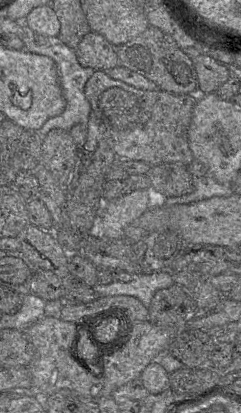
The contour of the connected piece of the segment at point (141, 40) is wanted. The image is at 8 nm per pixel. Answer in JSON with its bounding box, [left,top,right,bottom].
[115,26,197,94]

